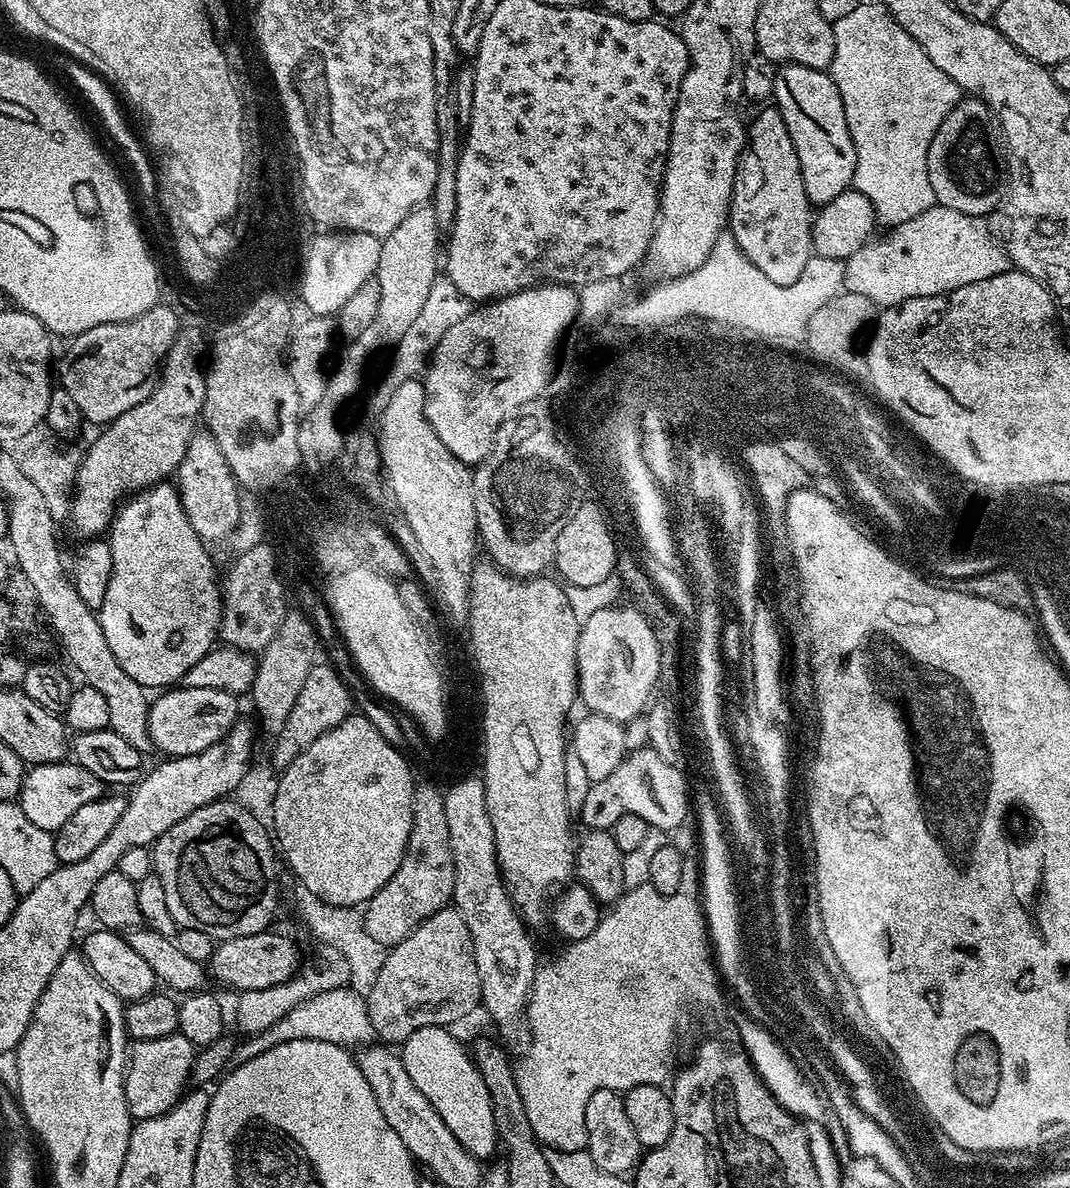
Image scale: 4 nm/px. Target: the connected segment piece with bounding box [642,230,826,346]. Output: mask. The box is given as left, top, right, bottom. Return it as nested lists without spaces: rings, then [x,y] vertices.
[[[724,231],[714,242],[714,250],[698,266],[698,270],[687,272],[684,276],[665,279],[665,284],[643,293],[644,312],[661,322],[685,316],[687,313],[700,313],[719,320],[730,320],[734,324],[751,326],[756,332],[764,333],[772,339],[798,345],[805,334],[805,323],[820,309],[825,289],[812,288],[811,271],[804,272],[798,282],[790,286],[778,286],[770,282],[762,270],[751,264],[738,250],[731,231]]]

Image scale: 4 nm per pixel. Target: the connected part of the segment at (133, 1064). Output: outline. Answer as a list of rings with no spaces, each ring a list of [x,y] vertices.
[[[179,1034],[137,1040],[131,1045],[124,1073],[124,1089],[133,1121],[158,1118],[158,1114],[166,1114],[166,1110],[170,1110],[180,1101],[180,1097],[185,1095],[189,1087],[197,1051],[197,1045],[191,1044],[185,1036]]]

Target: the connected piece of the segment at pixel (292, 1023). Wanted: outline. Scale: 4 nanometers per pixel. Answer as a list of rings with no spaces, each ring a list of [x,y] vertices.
[[[345,986],[322,991],[306,1002],[300,1003],[294,1010],[290,1010],[289,1014],[284,1015],[266,1030],[253,1033],[249,1038],[244,1038],[244,1041],[241,1039],[232,1051],[229,1061],[226,1062],[225,1075],[233,1073],[246,1062],[258,1058],[259,1054],[272,1050],[274,1046],[290,1041],[324,1041],[347,1048],[355,1048],[354,1046],[360,1048],[369,1045],[376,1035],[373,1023],[370,1022],[367,999],[361,991],[358,993],[351,988]]]

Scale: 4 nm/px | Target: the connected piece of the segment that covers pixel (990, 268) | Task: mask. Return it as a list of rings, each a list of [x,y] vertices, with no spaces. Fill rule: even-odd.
[[[936,204],[930,210],[922,210],[918,218],[889,227],[885,236],[877,235],[863,244],[848,260],[843,261],[844,285],[847,291],[863,294],[870,302],[887,310],[906,298],[926,298],[934,294],[946,294],[958,290],[958,286],[970,286],[970,282],[982,282],[982,278],[994,278],[994,274],[1008,272],[1010,261],[1000,241],[992,235],[987,219],[982,216],[961,214]]]

